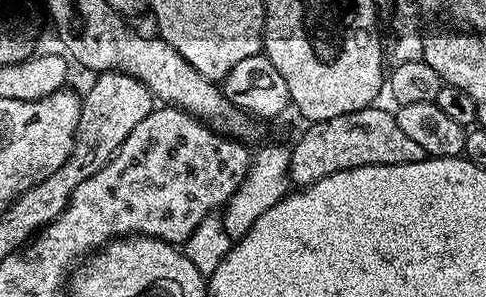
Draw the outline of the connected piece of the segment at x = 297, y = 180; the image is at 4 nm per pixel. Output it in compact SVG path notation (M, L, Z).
M374 104L363 108L359 112L347 112L343 116L335 116L335 120L323 120L312 123L309 131L291 146L291 168L289 169L289 180L294 187L304 188L331 176L340 170L350 170L360 166L398 166L399 164L411 164L422 162L426 156L423 148L415 144L415 140L408 138L399 128L397 115L391 109L380 110L380 105Z

